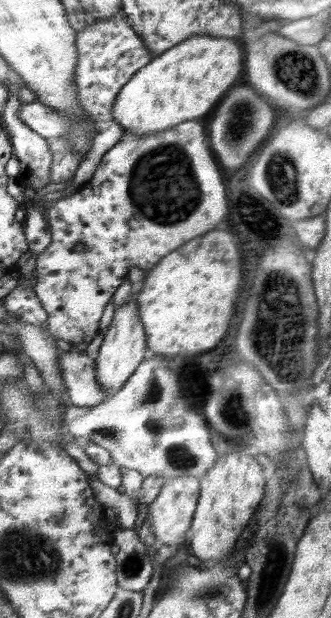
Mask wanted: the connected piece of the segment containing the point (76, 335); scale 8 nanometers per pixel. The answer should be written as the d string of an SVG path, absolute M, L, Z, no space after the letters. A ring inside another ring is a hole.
M198 120L182 122L180 125L172 126L170 129L160 130L159 133L152 135L142 135L142 137L132 135L132 133L128 133L126 130L122 139L108 150L108 152L104 153L101 163L87 183L84 183L75 193L52 203L45 209L47 223L51 230L51 243L42 254L37 255L34 270L36 281L33 291L48 313L44 328L48 330L54 339L65 340L73 349L78 350L78 352L84 352L84 348L92 342L92 338L99 334L98 325L100 324L102 310L110 302L110 298L116 292L116 288L124 282L124 278L128 274L128 268L140 268L143 271L151 271L167 254L180 248L180 244L186 245L188 240L203 236L204 232L208 232L208 230L214 230L216 224L220 224L226 218L228 204L226 204L224 184L220 182L222 176L220 176L220 170L218 170L218 166L216 166L214 158L210 156L210 152L208 152L208 148L206 148L204 142L206 142L204 128L202 128L202 124L198 124ZM80 243L85 246L85 250L78 249L78 244Z

